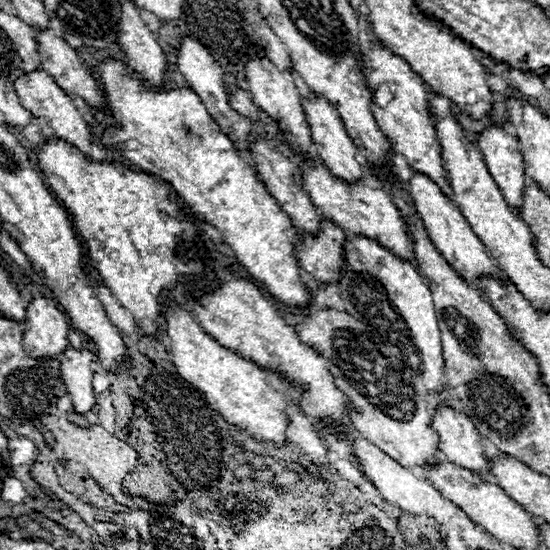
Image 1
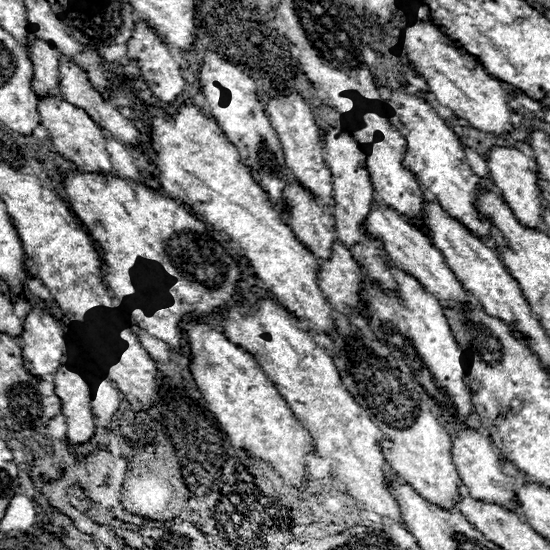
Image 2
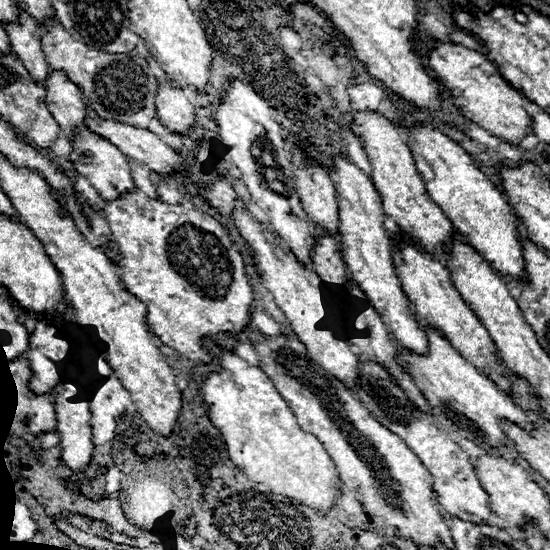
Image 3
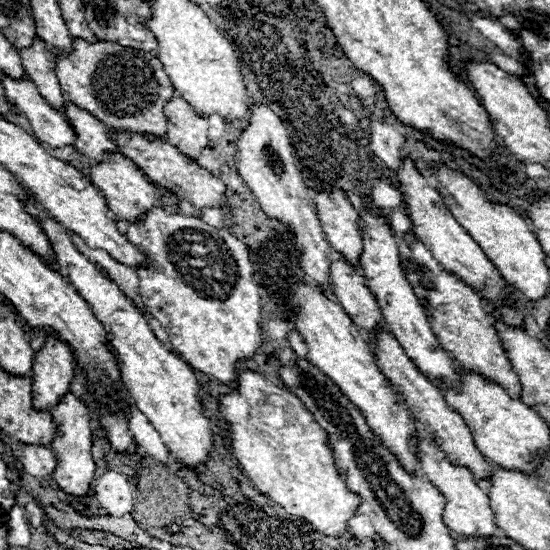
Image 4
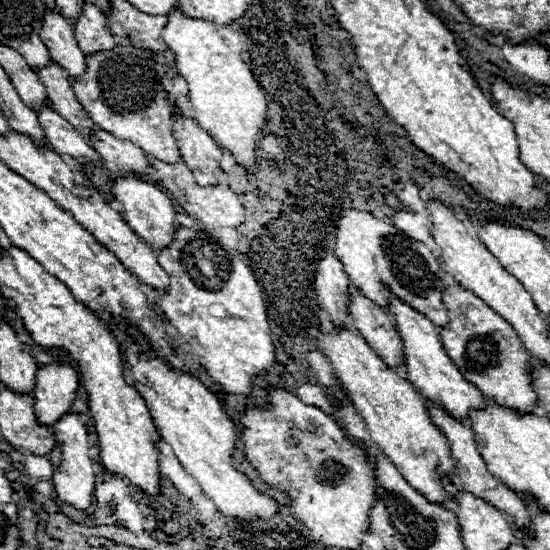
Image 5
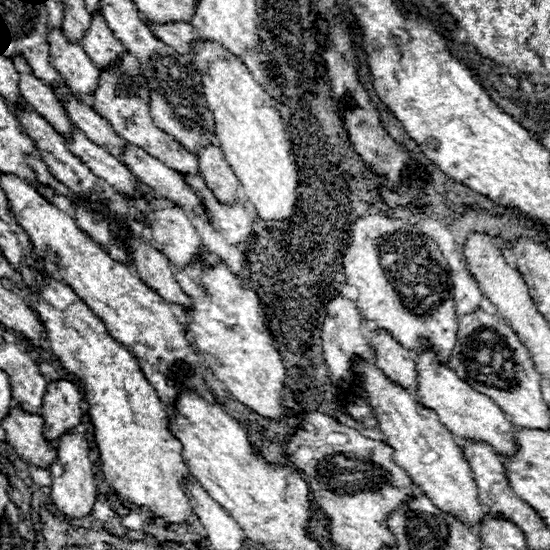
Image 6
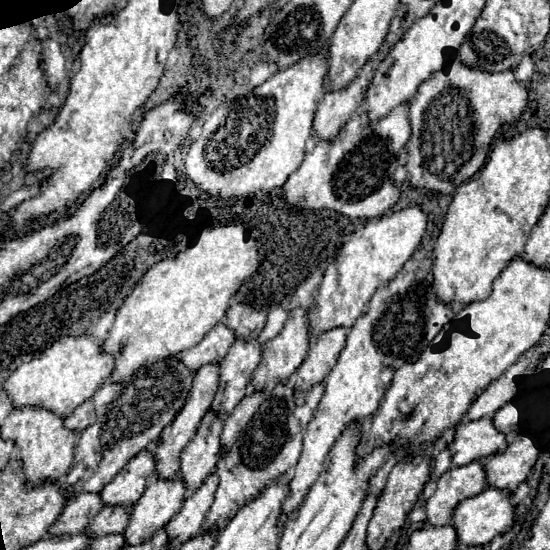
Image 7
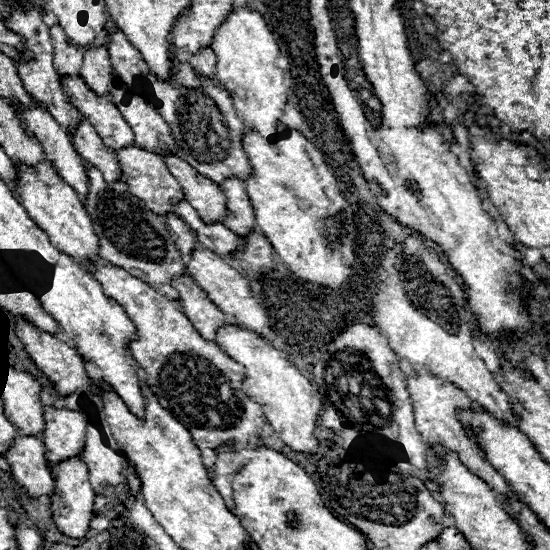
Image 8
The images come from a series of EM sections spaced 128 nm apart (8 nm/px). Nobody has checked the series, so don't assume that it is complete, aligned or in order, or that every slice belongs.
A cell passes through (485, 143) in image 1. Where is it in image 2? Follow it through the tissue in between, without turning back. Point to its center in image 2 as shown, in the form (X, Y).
(513, 173)

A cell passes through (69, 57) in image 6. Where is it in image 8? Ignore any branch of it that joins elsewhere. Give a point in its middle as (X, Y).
(109, 123)

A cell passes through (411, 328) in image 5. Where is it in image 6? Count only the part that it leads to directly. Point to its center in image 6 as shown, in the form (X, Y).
(469, 415)

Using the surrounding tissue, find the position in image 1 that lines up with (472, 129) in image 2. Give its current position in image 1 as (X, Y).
(472, 123)

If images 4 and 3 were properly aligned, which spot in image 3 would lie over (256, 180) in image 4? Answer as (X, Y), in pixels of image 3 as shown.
(253, 183)

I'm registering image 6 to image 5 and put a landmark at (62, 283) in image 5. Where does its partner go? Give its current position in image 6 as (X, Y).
(66, 285)

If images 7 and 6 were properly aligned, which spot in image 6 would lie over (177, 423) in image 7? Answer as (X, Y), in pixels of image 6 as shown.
(165, 139)

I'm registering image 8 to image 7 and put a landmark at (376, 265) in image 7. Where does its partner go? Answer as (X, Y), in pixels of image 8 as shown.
(256, 375)

